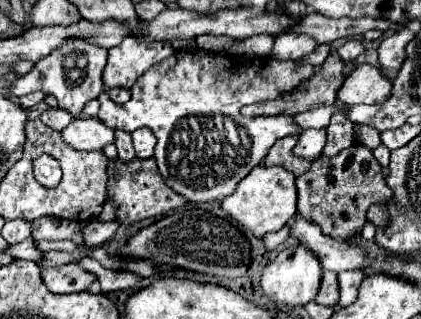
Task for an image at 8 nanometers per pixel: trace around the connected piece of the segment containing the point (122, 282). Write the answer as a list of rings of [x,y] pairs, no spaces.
[[[82,257],[82,259],[78,259],[76,263],[78,263],[82,269],[92,271],[92,273],[98,277],[100,287],[102,287],[104,293],[116,291],[116,289],[134,289],[134,287],[138,285],[138,281],[140,281],[138,275],[134,275],[134,273],[130,273],[130,271],[106,269],[106,267],[102,267],[96,259],[92,259],[92,257]]]

